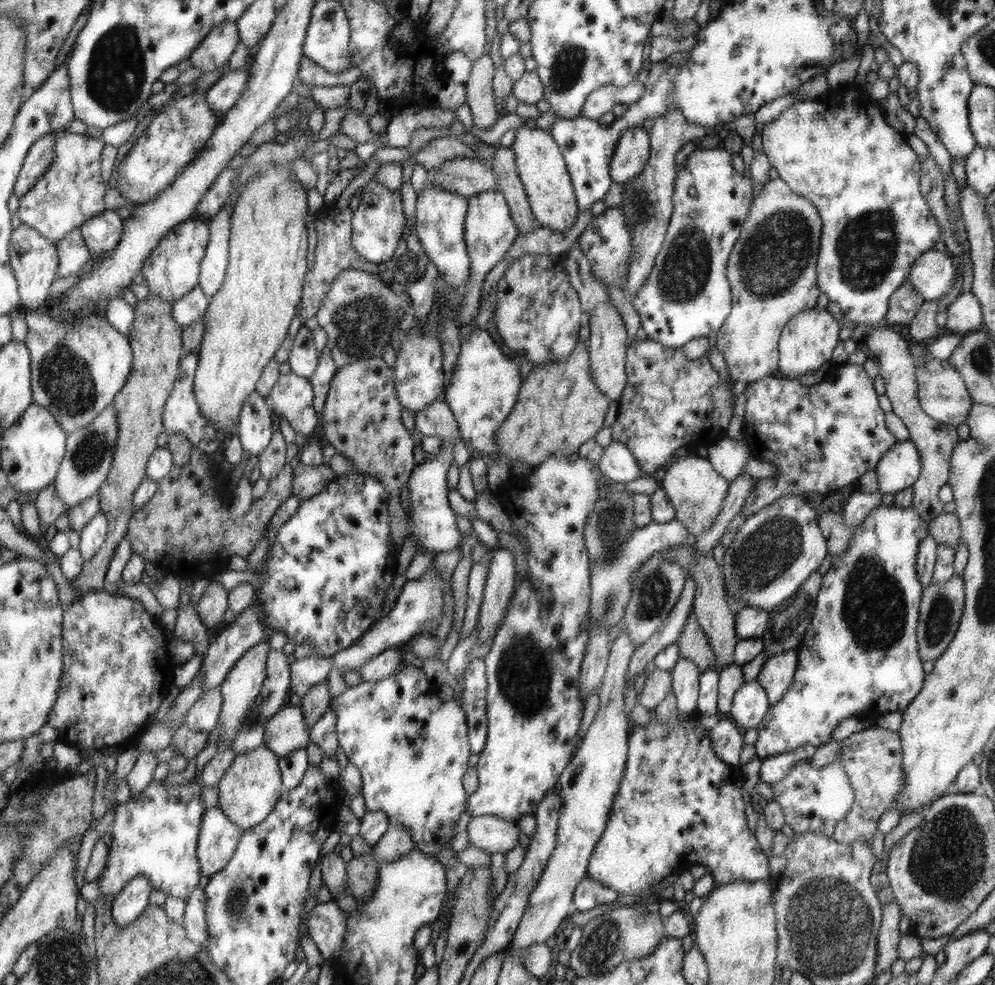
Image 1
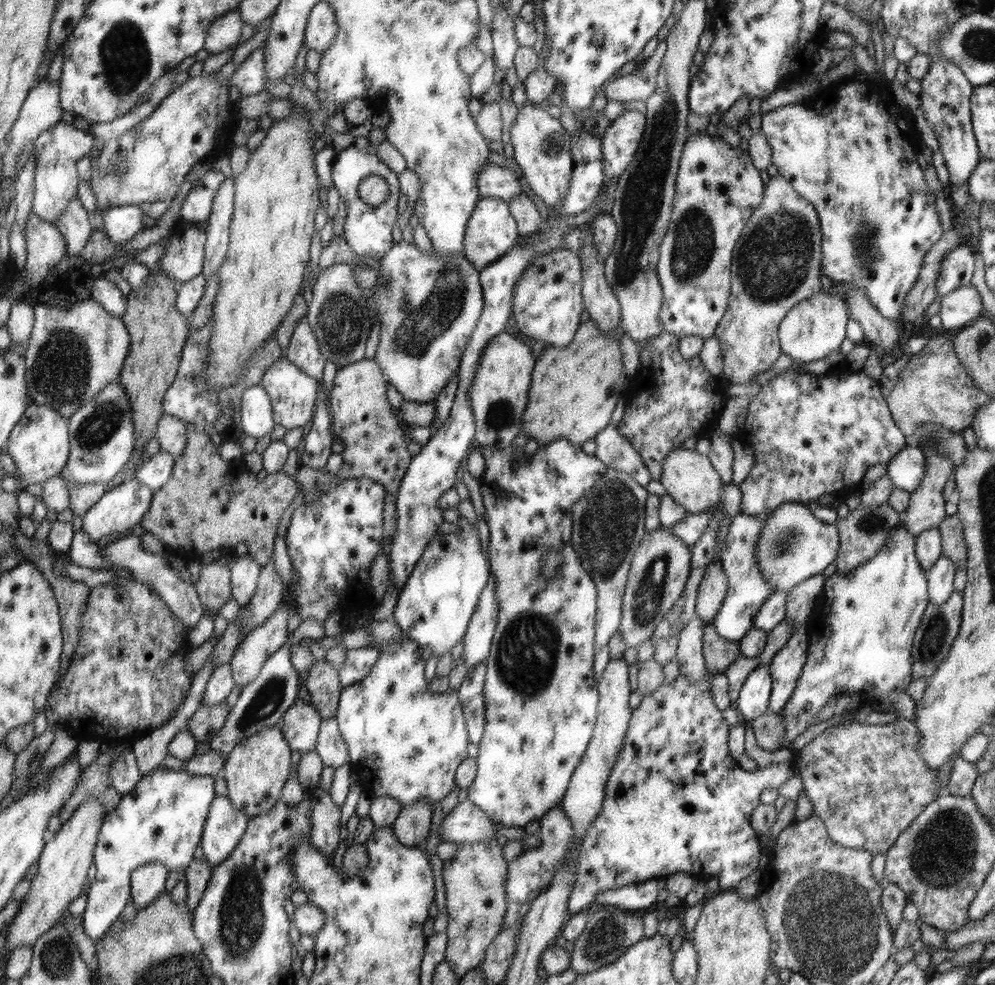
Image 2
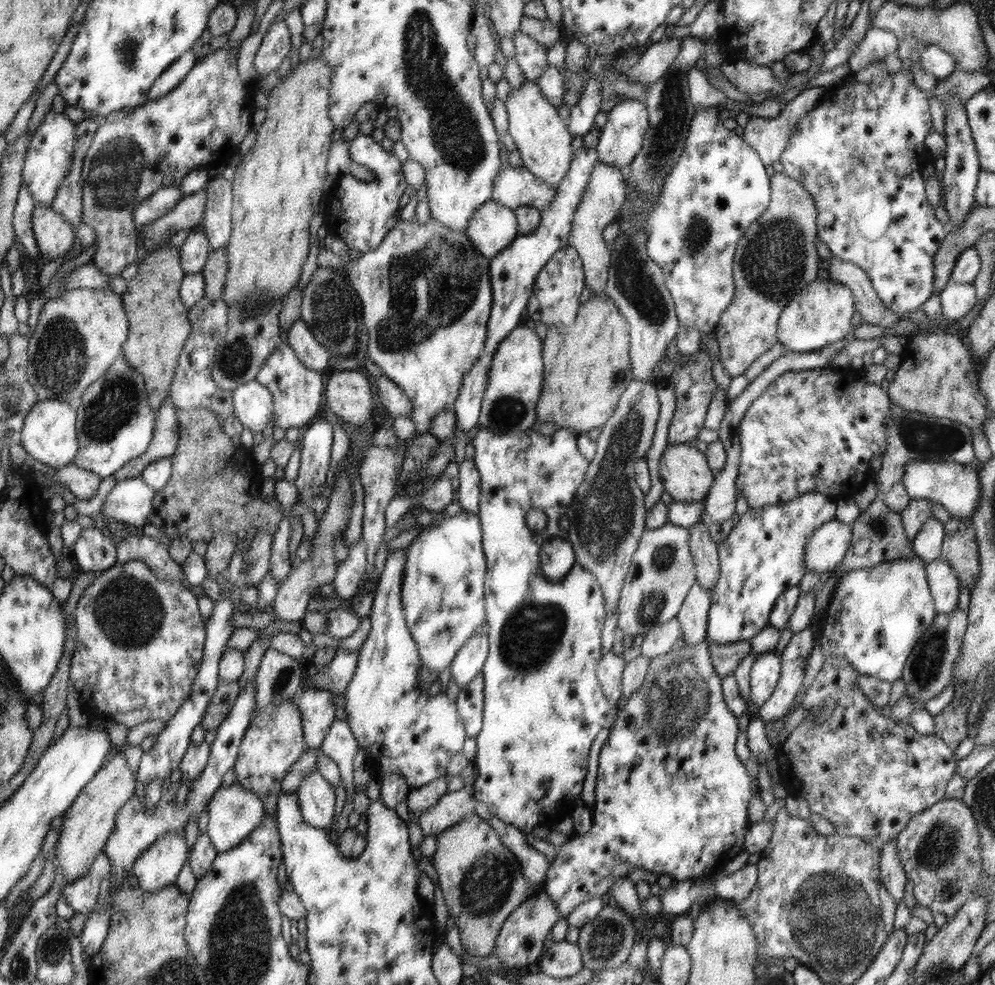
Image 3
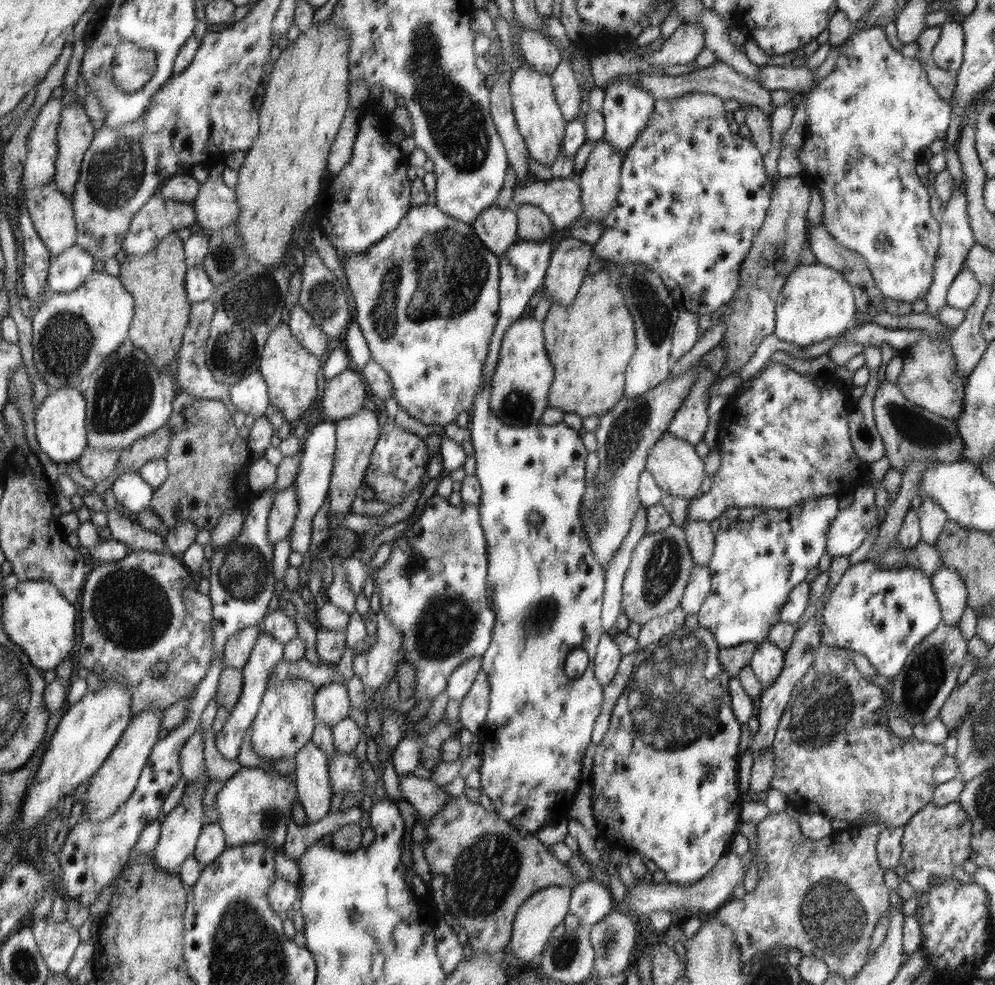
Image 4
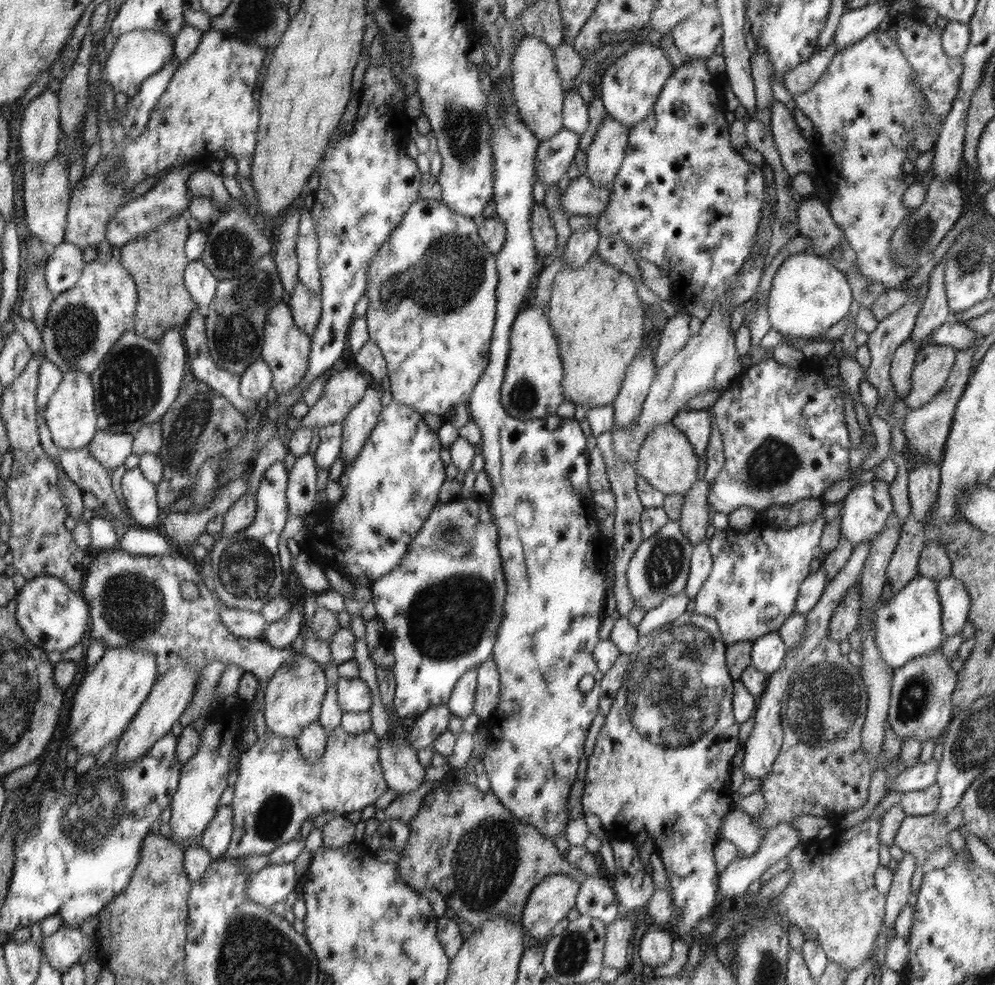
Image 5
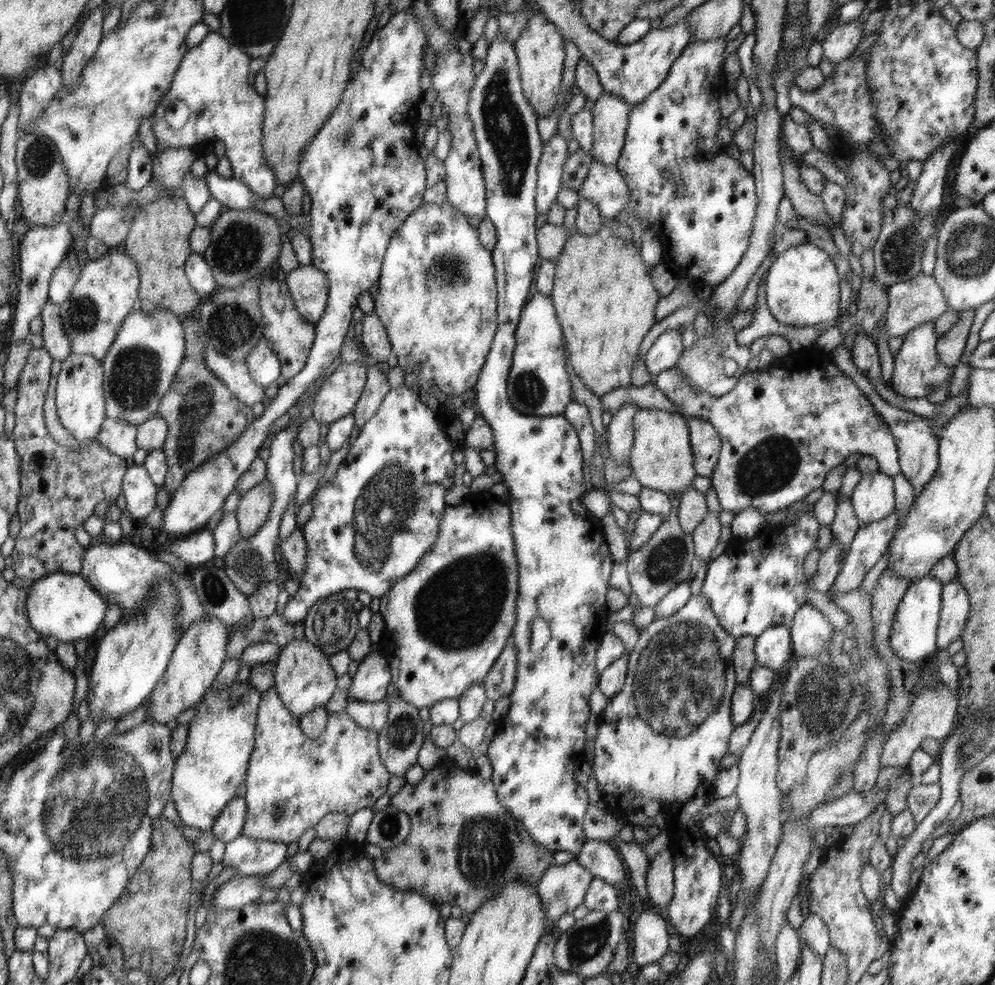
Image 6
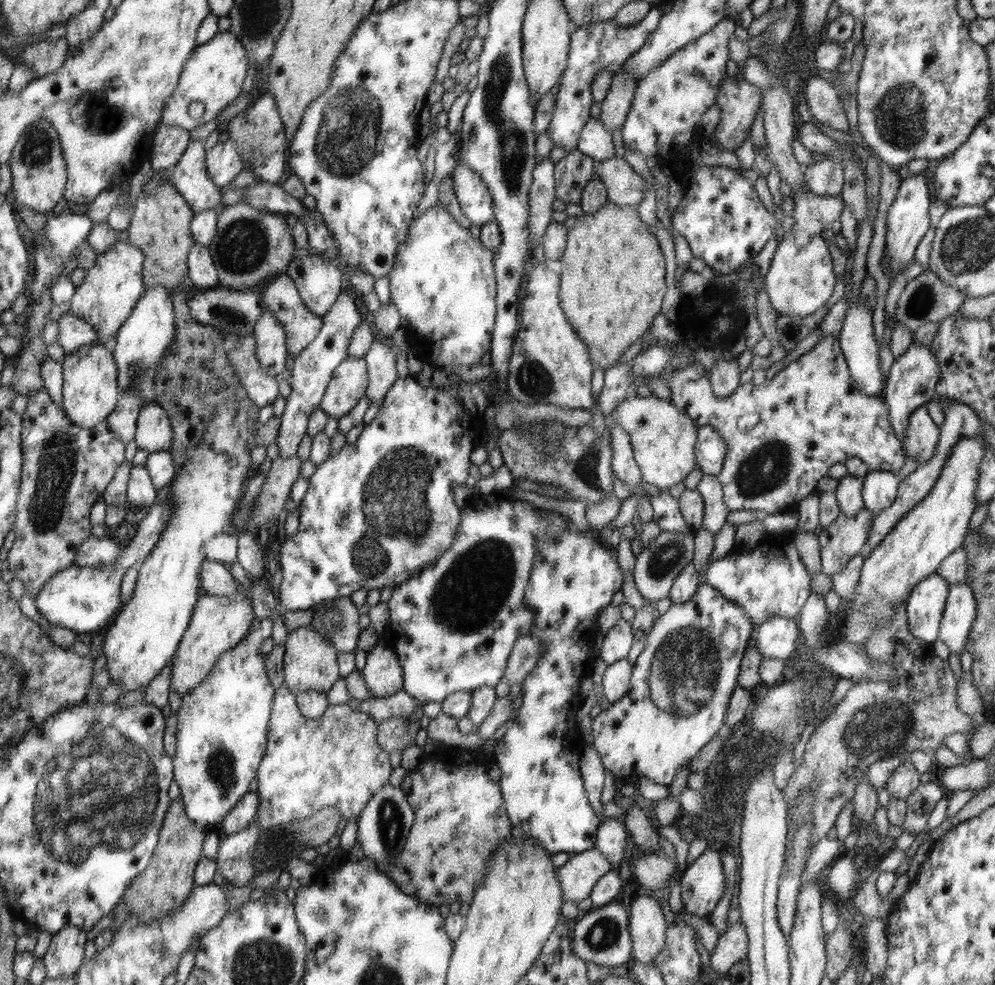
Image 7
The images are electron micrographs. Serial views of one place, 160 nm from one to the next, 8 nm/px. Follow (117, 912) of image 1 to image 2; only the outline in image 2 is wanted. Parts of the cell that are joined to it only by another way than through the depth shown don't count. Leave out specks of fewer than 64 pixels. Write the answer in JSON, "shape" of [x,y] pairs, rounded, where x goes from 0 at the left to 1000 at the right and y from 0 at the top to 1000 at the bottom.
{"shape":[[[149,876],[133,887],[133,913],[138,922],[147,922],[167,904],[170,881],[166,877]]]}

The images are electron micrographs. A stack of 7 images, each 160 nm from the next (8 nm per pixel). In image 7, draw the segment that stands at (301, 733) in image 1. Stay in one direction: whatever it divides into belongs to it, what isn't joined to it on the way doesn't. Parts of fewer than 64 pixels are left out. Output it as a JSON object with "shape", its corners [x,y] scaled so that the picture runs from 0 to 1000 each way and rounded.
{"shape":[[[384,654],[371,660],[363,685],[374,708],[392,708],[406,696],[399,662]]]}

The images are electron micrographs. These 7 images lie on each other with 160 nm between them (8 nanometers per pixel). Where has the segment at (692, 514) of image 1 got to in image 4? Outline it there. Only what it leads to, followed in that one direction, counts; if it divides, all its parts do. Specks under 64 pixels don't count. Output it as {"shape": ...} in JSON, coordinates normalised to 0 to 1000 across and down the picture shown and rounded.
{"shape":[[[668,439],[660,450],[652,458],[648,476],[656,481],[656,484],[674,506],[682,505],[695,507],[704,502],[706,487],[708,487],[709,469],[702,463],[697,452],[676,440]]]}

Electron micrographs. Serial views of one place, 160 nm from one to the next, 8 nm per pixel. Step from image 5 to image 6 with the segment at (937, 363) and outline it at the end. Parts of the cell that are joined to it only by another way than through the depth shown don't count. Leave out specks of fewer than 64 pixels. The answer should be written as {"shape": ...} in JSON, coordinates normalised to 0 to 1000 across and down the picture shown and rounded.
{"shape":[[[981,313],[964,316],[964,326],[942,348],[941,357],[944,368],[950,372],[960,372],[972,349],[973,337],[978,327]]]}

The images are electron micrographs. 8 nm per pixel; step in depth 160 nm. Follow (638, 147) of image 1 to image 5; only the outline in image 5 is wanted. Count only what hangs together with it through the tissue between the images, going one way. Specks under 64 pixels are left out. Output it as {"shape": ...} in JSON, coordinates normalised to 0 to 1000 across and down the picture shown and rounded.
{"shape":[[[650,40],[640,44],[637,50],[613,66],[604,79],[604,99],[608,114],[621,125],[629,127],[631,132],[640,129],[656,114],[668,85],[672,83],[676,68],[661,43]]]}

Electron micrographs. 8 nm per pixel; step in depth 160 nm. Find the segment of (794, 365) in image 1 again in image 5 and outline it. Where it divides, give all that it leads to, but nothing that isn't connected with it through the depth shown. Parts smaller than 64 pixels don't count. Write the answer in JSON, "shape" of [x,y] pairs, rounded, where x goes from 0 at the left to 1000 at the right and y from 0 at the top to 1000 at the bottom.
{"shape":[[[813,253],[791,260],[776,284],[772,305],[775,333],[789,342],[819,344],[844,327],[856,311],[856,294],[850,280],[835,265]]]}

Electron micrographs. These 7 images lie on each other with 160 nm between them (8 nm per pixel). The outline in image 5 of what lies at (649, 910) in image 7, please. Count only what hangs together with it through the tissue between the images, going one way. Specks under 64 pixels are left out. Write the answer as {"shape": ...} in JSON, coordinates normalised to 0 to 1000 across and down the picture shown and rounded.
{"shape":[[[657,937],[651,939],[651,944],[643,957],[643,971],[647,980],[660,982],[669,979],[675,972],[675,956],[678,949],[672,944]]]}

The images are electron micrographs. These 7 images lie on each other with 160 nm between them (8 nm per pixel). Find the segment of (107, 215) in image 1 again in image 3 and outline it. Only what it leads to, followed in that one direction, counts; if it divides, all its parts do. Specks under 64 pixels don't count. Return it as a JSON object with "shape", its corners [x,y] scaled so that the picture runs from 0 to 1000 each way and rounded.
{"shape":[[[167,189],[160,191],[154,199],[151,199],[146,205],[139,207],[135,214],[135,226],[137,235],[139,231],[155,225],[157,221],[167,218],[181,203],[185,201],[181,196],[180,189]]]}

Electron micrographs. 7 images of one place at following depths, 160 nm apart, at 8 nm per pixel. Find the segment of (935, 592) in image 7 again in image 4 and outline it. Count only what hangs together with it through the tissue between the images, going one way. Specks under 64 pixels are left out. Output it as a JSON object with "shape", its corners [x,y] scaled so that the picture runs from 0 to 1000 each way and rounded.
{"shape":[[[870,569],[857,572],[850,579],[834,603],[825,629],[826,655],[857,660],[869,666],[884,686],[896,690],[907,680],[919,657],[943,638],[943,634],[948,631],[948,626],[939,597],[936,595],[936,587],[929,581],[906,575],[898,578],[880,577],[878,572]]]}

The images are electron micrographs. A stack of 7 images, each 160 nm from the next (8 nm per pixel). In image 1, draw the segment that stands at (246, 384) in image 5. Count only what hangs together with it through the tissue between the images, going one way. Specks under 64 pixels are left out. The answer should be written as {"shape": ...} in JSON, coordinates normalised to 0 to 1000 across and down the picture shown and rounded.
{"shape":[[[258,396],[243,413],[237,434],[243,455],[250,464],[259,463],[270,452],[275,430],[267,403],[259,400]]]}

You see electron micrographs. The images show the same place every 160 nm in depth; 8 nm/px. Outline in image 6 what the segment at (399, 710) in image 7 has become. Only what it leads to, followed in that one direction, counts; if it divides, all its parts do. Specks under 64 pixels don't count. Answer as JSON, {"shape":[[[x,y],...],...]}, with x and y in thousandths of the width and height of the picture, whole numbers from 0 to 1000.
{"shape":[[[351,709],[347,722],[355,728],[364,739],[383,742],[390,731],[390,714],[388,712],[380,713],[362,713]]]}

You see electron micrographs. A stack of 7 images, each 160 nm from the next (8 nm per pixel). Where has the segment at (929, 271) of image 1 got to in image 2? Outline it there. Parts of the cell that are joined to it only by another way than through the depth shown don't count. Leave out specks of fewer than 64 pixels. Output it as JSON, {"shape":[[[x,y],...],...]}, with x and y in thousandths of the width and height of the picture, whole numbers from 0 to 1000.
{"shape":[[[975,248],[957,253],[948,260],[941,283],[942,301],[951,301],[959,293],[975,289],[979,274],[979,259]]]}

